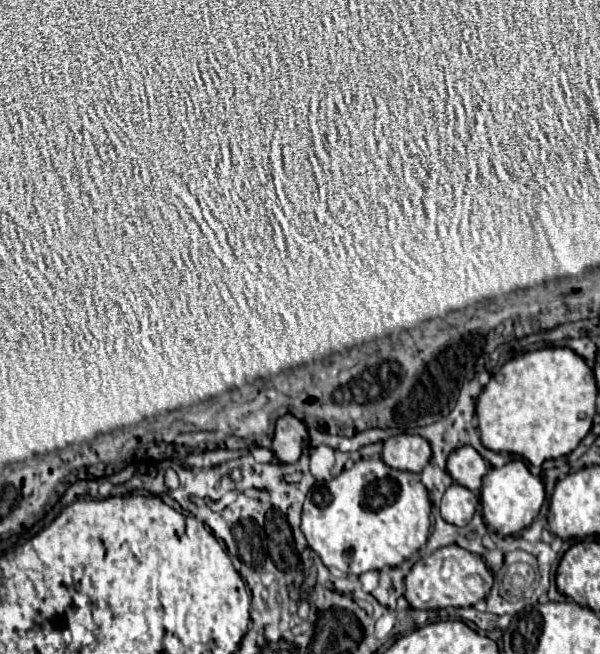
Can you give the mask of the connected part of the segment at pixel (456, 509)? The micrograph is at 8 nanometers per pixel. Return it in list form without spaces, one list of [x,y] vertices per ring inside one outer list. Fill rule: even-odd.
[[[452,483],[442,497],[440,513],[444,521],[456,527],[466,527],[476,511],[476,505],[478,505],[478,497],[472,491],[468,491],[458,483]]]

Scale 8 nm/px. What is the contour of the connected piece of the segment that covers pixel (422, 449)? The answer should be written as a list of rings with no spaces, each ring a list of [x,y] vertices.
[[[396,435],[384,441],[382,447],[382,461],[400,471],[420,473],[422,467],[428,463],[432,451],[428,441],[418,435]]]

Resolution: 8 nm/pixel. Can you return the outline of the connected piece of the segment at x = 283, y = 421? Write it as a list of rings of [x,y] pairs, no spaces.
[[[288,413],[276,421],[272,451],[280,463],[296,463],[308,445],[308,429],[298,417]]]

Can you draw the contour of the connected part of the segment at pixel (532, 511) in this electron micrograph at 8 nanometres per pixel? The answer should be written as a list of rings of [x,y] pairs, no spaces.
[[[510,461],[504,467],[492,467],[484,479],[480,489],[480,503],[484,521],[498,533],[498,535],[514,535],[526,529],[534,517],[538,515],[544,503],[544,485],[538,477],[534,477],[524,461]]]

